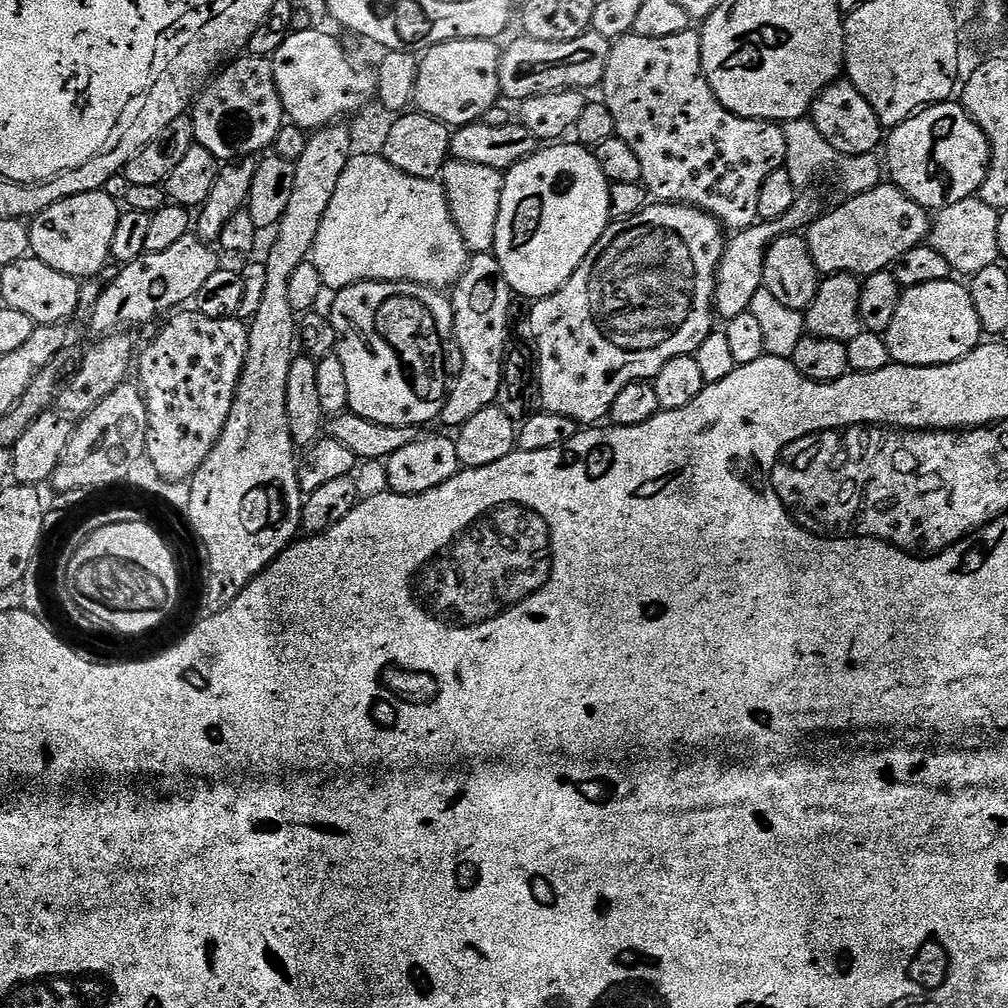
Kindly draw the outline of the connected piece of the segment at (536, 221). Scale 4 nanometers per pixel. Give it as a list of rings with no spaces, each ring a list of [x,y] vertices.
[[[552,142],[547,146],[537,147],[532,155],[527,156],[522,162],[518,162],[513,168],[509,168],[504,172],[502,206],[498,214],[498,226],[494,230],[492,252],[496,257],[498,266],[502,266],[502,274],[506,278],[508,285],[512,288],[513,293],[517,297],[525,296],[528,302],[541,300],[558,290],[562,290],[562,286],[566,286],[566,282],[570,282],[574,270],[578,270],[578,266],[582,266],[586,254],[590,254],[590,250],[594,250],[594,242],[598,242],[598,238],[602,238],[602,234],[613,219],[612,207],[610,206],[610,185],[606,174],[602,174],[602,166],[598,166],[595,151],[589,150],[579,142],[571,142],[572,144],[564,143],[568,142]]]

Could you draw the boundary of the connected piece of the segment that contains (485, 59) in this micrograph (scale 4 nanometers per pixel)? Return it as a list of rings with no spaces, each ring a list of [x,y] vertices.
[[[451,40],[436,44],[433,48],[423,49],[419,57],[416,89],[412,95],[415,111],[426,114],[430,118],[438,118],[438,122],[447,124],[455,130],[483,121],[486,110],[497,107],[501,99],[500,90],[500,54],[502,48],[495,40]]]

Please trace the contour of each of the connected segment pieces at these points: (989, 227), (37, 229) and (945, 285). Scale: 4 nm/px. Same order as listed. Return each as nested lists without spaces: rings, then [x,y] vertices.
[[[971,196],[962,202],[954,202],[954,206],[941,208],[935,213],[930,224],[927,243],[934,250],[938,250],[938,254],[942,254],[946,262],[950,262],[953,273],[971,278],[978,270],[986,270],[986,266],[1001,259],[998,250],[999,221],[1000,212],[997,209],[986,206],[986,202]]]
[[[83,192],[67,196],[65,200],[54,202],[50,207],[44,208],[36,216],[31,217],[28,233],[32,243],[31,255],[37,260],[46,262],[54,270],[58,270],[67,276],[85,278],[84,276],[96,276],[107,264],[110,264],[112,243],[114,242],[114,230],[118,230],[121,205],[110,194],[105,192]]]
[[[956,278],[942,282],[926,282],[926,286],[914,286],[901,291],[898,310],[894,310],[894,322],[890,322],[887,332],[883,333],[884,341],[895,363],[919,368],[949,364],[966,358],[966,354],[980,347],[982,333],[978,322],[978,310],[974,310],[971,291],[965,285],[963,288],[959,282],[961,283]]]

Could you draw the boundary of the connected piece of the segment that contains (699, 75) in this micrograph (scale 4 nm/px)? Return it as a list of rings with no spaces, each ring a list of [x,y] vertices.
[[[699,31],[670,34],[670,38],[621,36],[610,50],[603,88],[602,102],[610,114],[614,114],[616,135],[638,154],[642,183],[653,201],[701,208],[703,212],[712,213],[715,220],[733,233],[757,223],[758,193],[762,190],[762,182],[766,182],[774,170],[784,167],[784,130],[779,123],[770,120],[744,120],[718,102],[702,70]]]

